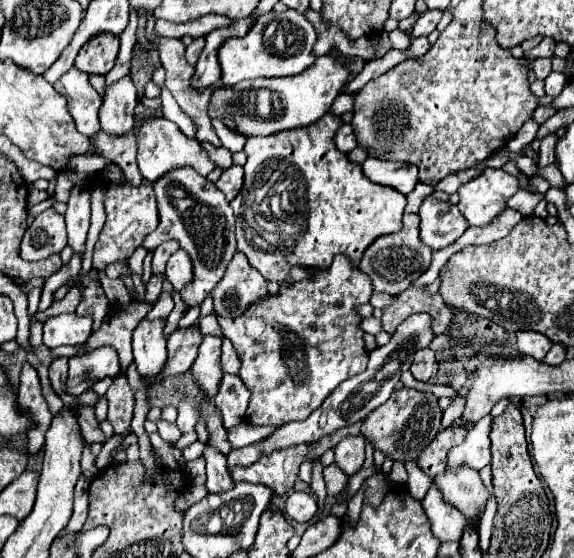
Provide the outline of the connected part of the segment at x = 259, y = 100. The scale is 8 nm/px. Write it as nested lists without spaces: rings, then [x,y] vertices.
[[[324,55],[316,59],[316,65],[300,73],[298,77],[272,77],[272,79],[250,79],[242,81],[232,89],[216,89],[212,95],[212,103],[208,107],[208,115],[212,119],[220,119],[226,109],[232,109],[234,121],[238,121],[238,129],[246,137],[252,135],[270,135],[284,129],[298,129],[318,121],[328,113],[338,93],[344,89],[350,77],[350,69],[342,61],[334,61]]]

